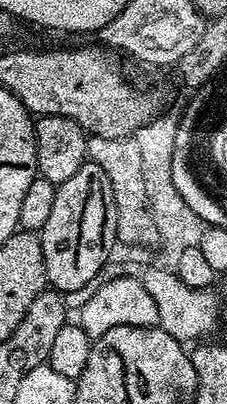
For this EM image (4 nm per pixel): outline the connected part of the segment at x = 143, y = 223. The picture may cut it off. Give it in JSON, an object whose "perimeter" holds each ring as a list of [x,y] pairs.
{"perimeter":[[[131,136],[88,137],[88,161],[106,171],[110,191],[114,191],[116,204],[116,236],[121,241],[136,243],[155,234],[155,215],[151,211],[150,196],[146,195],[145,177],[142,172],[141,152]]]}

